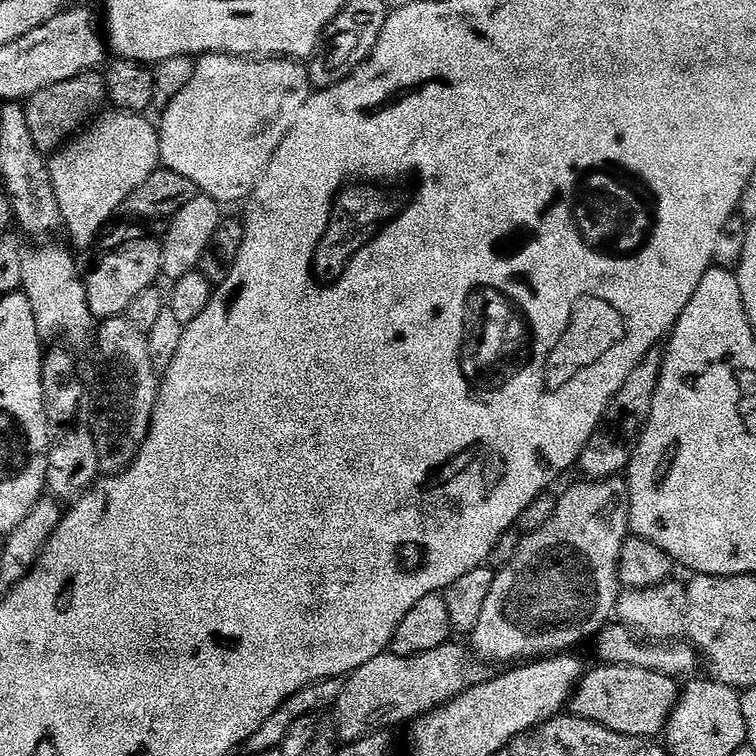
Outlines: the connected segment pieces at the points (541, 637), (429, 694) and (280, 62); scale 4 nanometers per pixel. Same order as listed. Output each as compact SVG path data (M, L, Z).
M620 478L588 480L583 483L566 489L562 494L559 493L556 509L554 510L554 518L550 518L550 522L546 522L546 526L542 526L542 530L527 533L523 537L524 540L521 539L517 543L516 553L512 555L512 559L493 575L490 594L486 594L486 606L482 606L482 614L470 633L470 639L472 639L470 648L477 657L484 660L491 660L490 658L518 658L517 660L524 660L529 657L527 656L528 654L534 654L533 656L560 654L565 650L571 649L568 648L571 644L580 644L583 640L588 639L588 641L591 641L609 623L610 617L615 613L616 603L622 591L622 585L618 578L618 554L622 550L625 540L630 535L626 484Z
M449 642L438 646L438 650L426 650L426 654L396 656L389 650L378 658L370 658L370 662L343 681L340 697L334 706L335 735L340 735L345 745L355 744L366 736L388 730L384 728L407 725L417 716L443 708L456 696L489 680L489 665L477 659L465 645L464 648Z
M215 54L199 57L195 61L190 82L186 82L186 86L182 86L182 90L173 100L167 101L165 108L168 109L165 110L164 117L158 120L160 159L163 167L172 168L178 174L190 178L190 182L194 182L203 195L210 196L217 202L223 202L227 205L226 203L232 204L235 200L247 201L252 191L256 189L257 182L263 178L264 171L270 166L278 146L282 146L282 142L288 136L288 131L294 126L294 122L302 110L302 106L306 106L308 97L312 95L313 91L312 83L308 80L307 67L303 63L294 60L287 58L264 58L259 60L238 56L217 56Z

